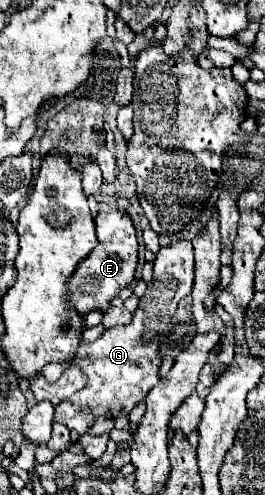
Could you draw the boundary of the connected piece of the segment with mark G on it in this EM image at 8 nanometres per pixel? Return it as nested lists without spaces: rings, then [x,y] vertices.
[[[177,240],[169,246],[163,246],[157,252],[155,266],[153,266],[153,280],[147,284],[145,294],[139,300],[137,310],[133,312],[133,320],[127,326],[117,326],[105,330],[95,342],[81,344],[75,358],[67,364],[47,364],[43,368],[43,376],[49,383],[55,383],[61,374],[77,364],[81,372],[87,376],[85,388],[75,392],[73,396],[65,398],[55,408],[55,422],[65,424],[69,430],[77,434],[87,432],[97,418],[119,418],[127,416],[137,404],[145,400],[145,394],[157,386],[159,378],[159,342],[161,332],[173,318],[177,310],[177,302],[191,292],[193,286],[193,246],[189,240]]]

